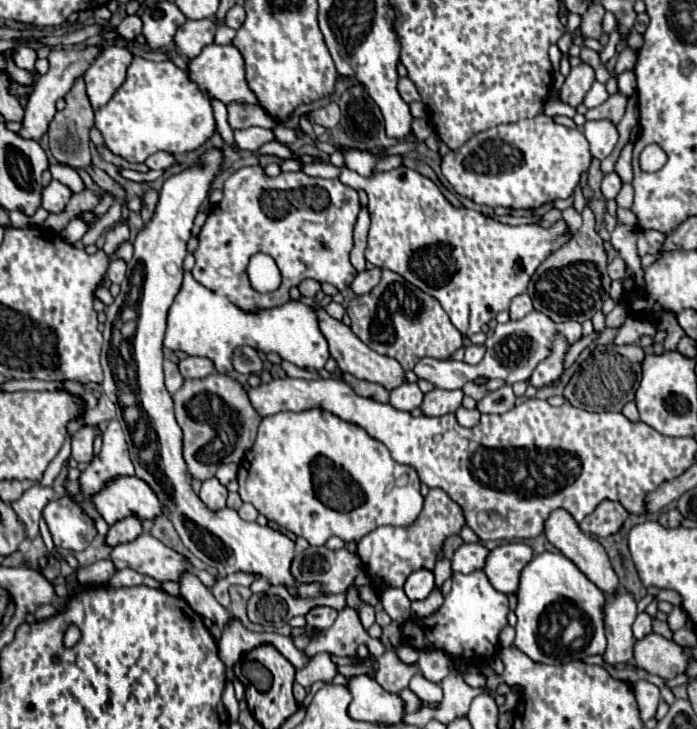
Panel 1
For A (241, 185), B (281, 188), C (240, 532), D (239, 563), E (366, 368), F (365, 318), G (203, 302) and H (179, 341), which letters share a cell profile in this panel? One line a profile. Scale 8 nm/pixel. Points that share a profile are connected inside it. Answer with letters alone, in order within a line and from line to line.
A B
C D
E
F
G H

